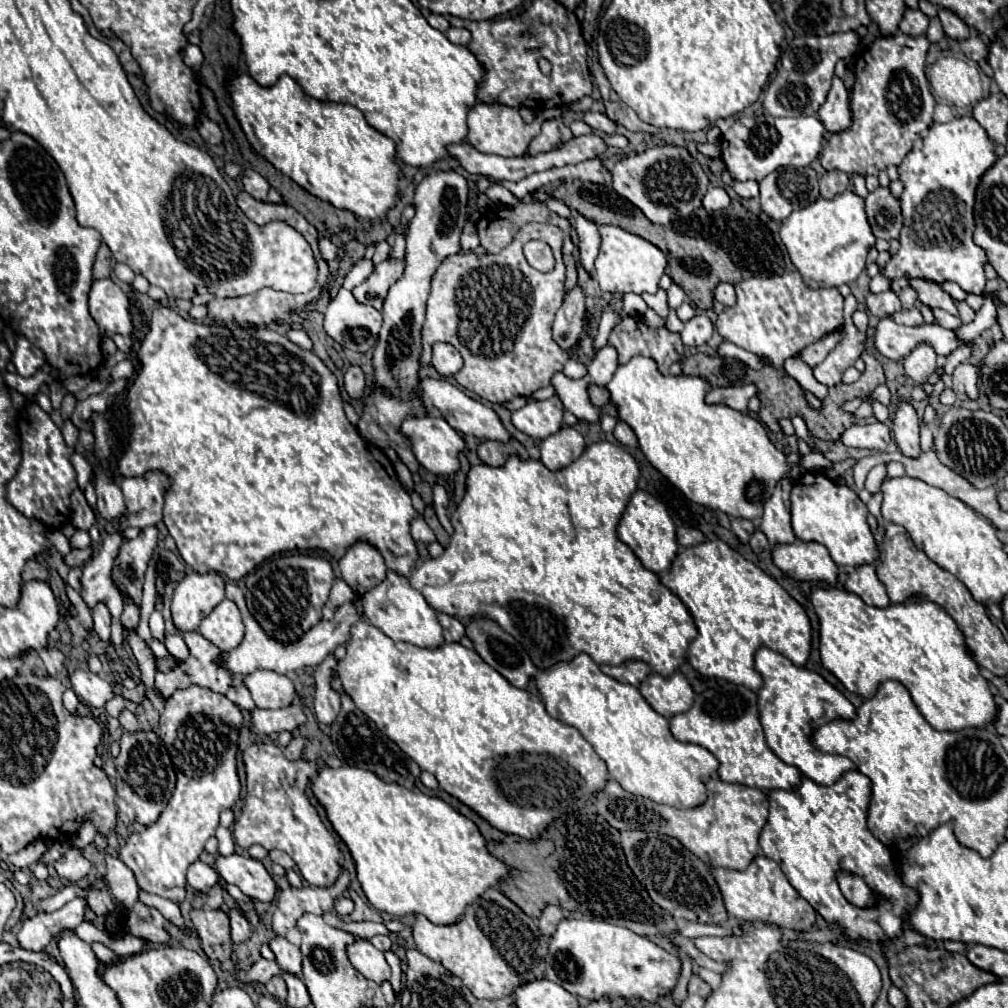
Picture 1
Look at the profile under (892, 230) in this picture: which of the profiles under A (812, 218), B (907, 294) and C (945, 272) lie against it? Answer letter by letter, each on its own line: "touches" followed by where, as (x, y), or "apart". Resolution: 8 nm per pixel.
A: touches (868, 220)
B: apart
C: touches (902, 217)

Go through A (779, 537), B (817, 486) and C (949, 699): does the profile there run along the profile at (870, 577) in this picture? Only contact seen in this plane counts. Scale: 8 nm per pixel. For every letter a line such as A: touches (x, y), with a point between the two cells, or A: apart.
A: apart
B: touches (861, 565)
C: touches (864, 601)

